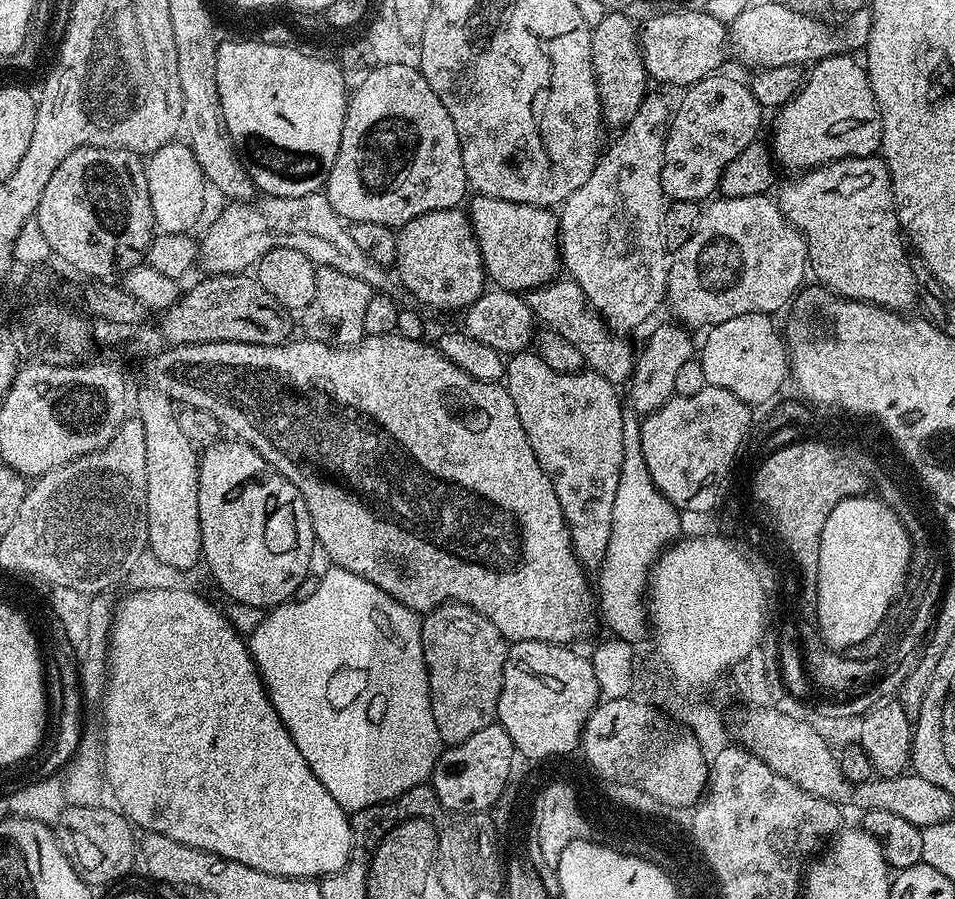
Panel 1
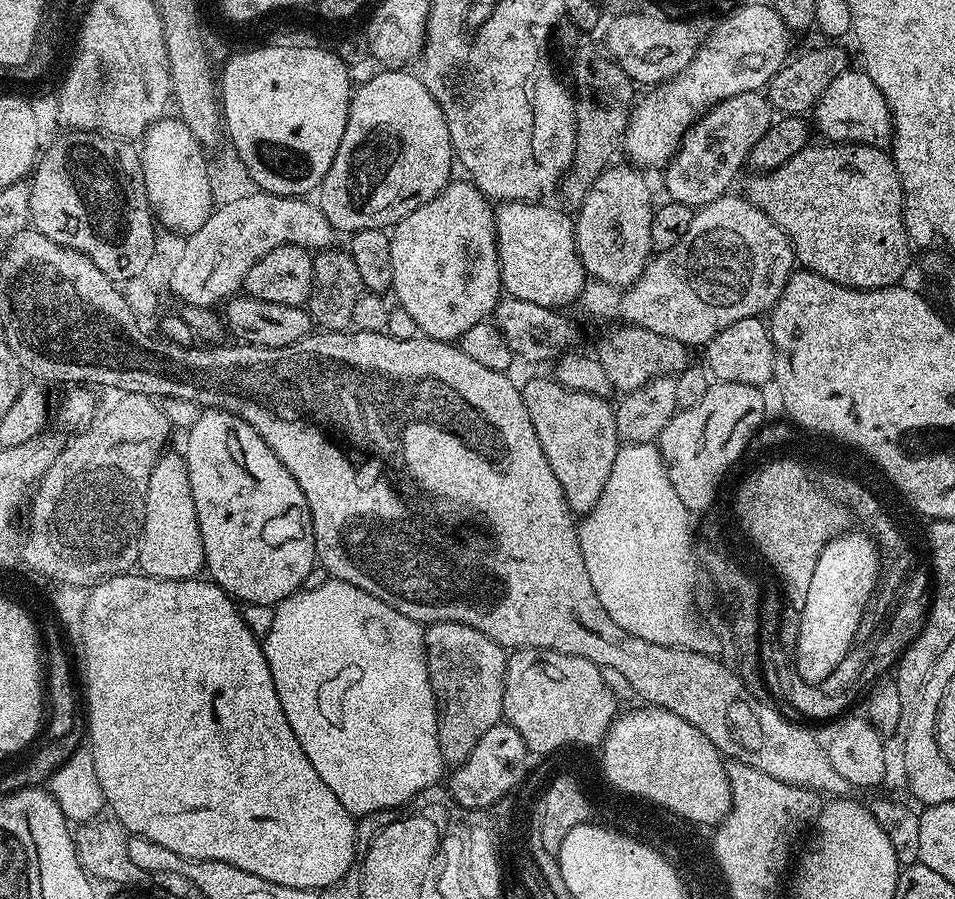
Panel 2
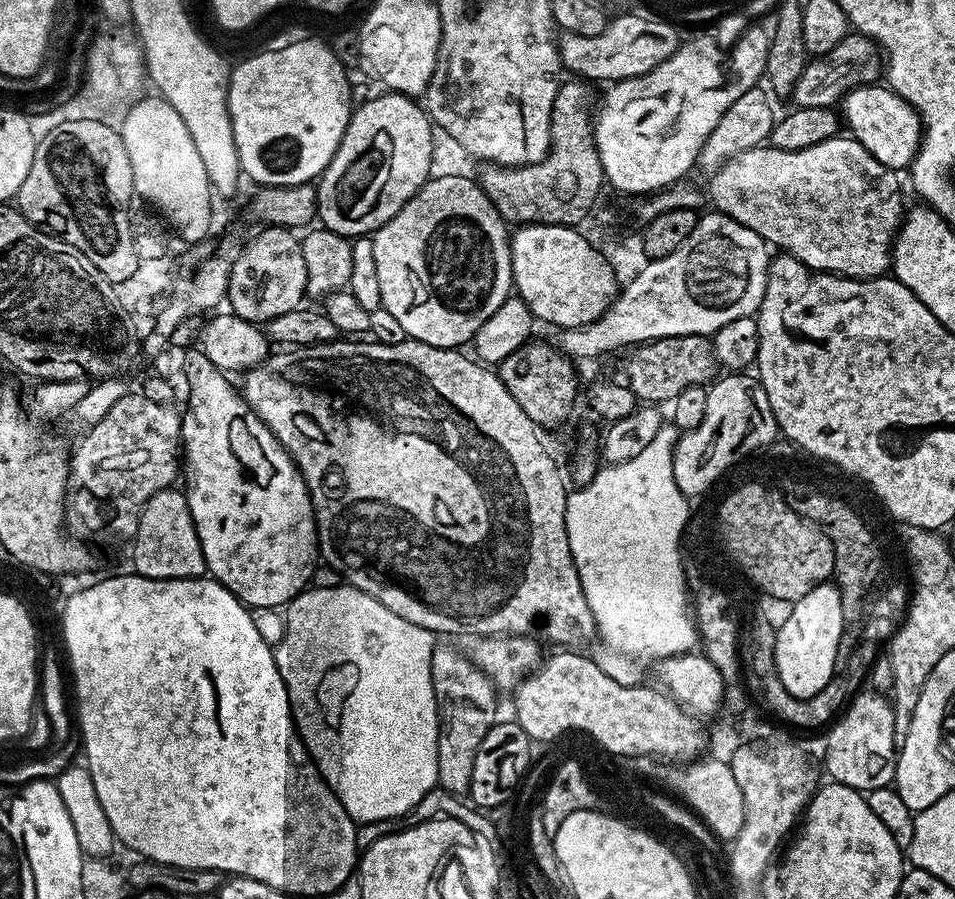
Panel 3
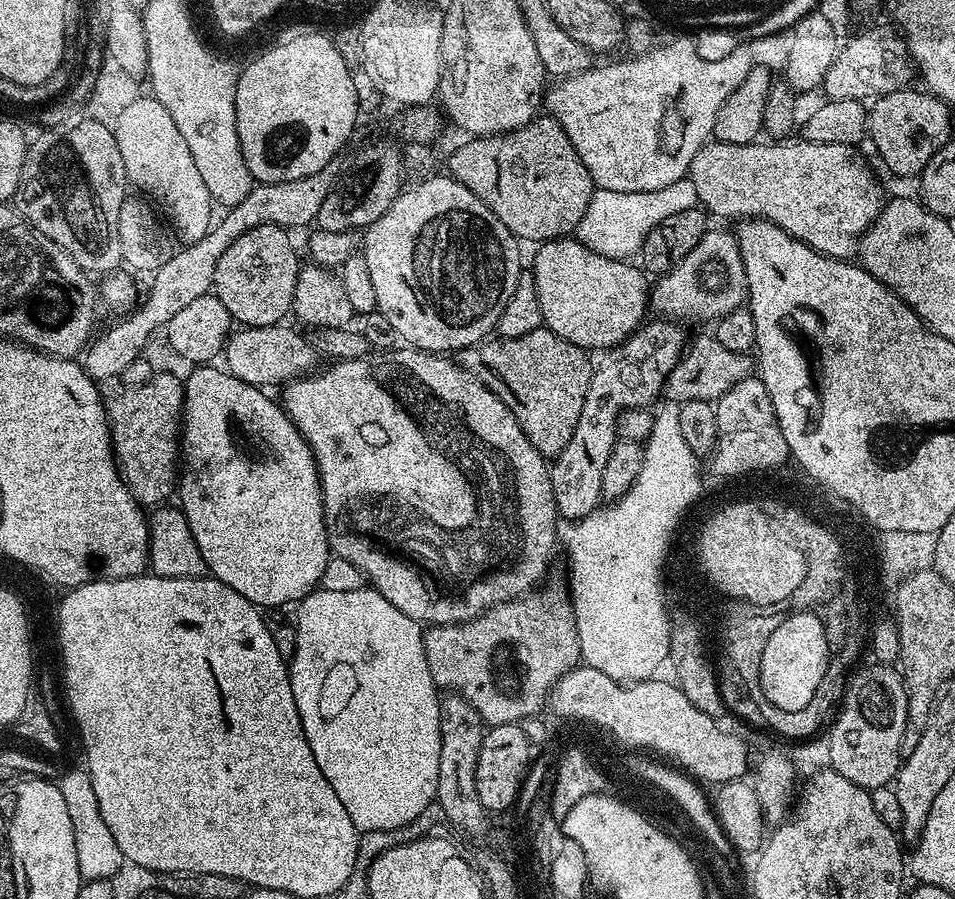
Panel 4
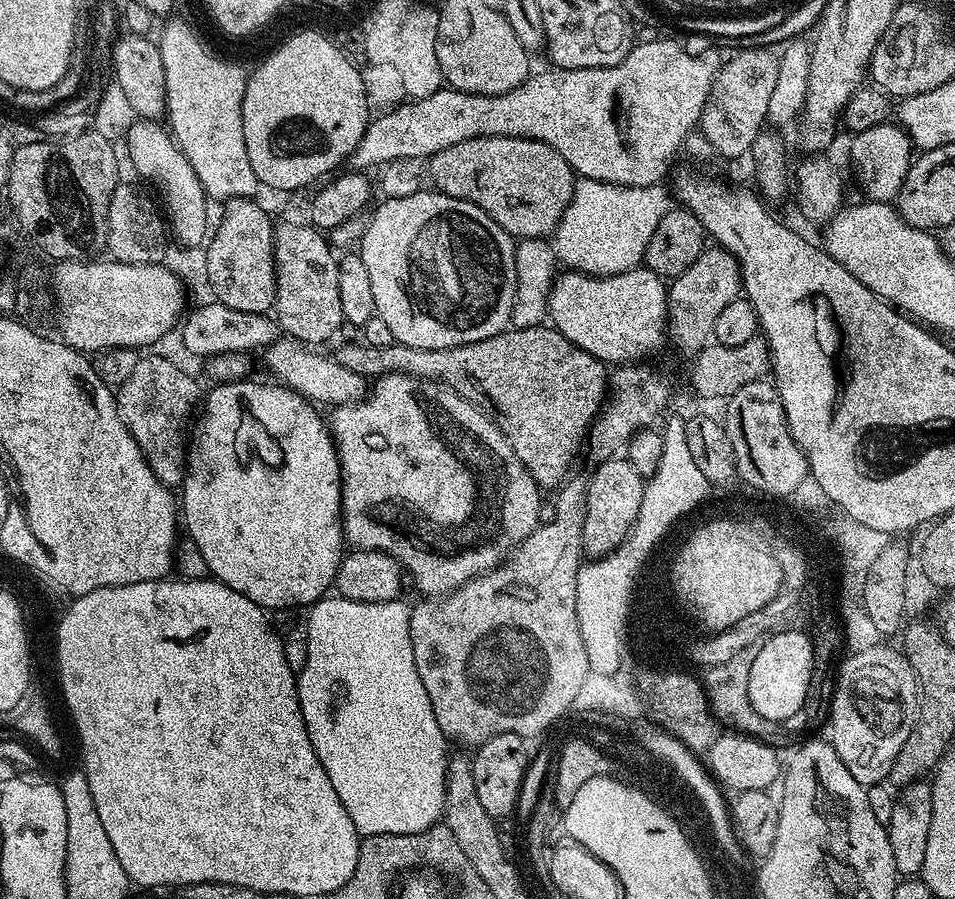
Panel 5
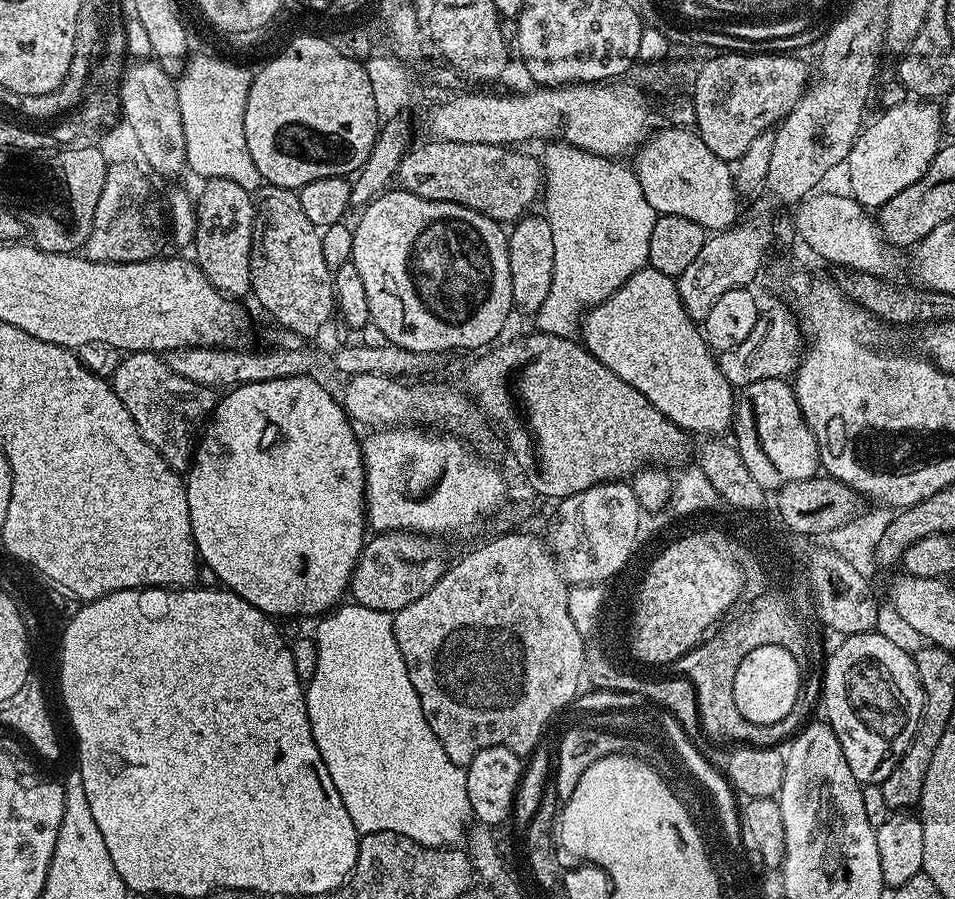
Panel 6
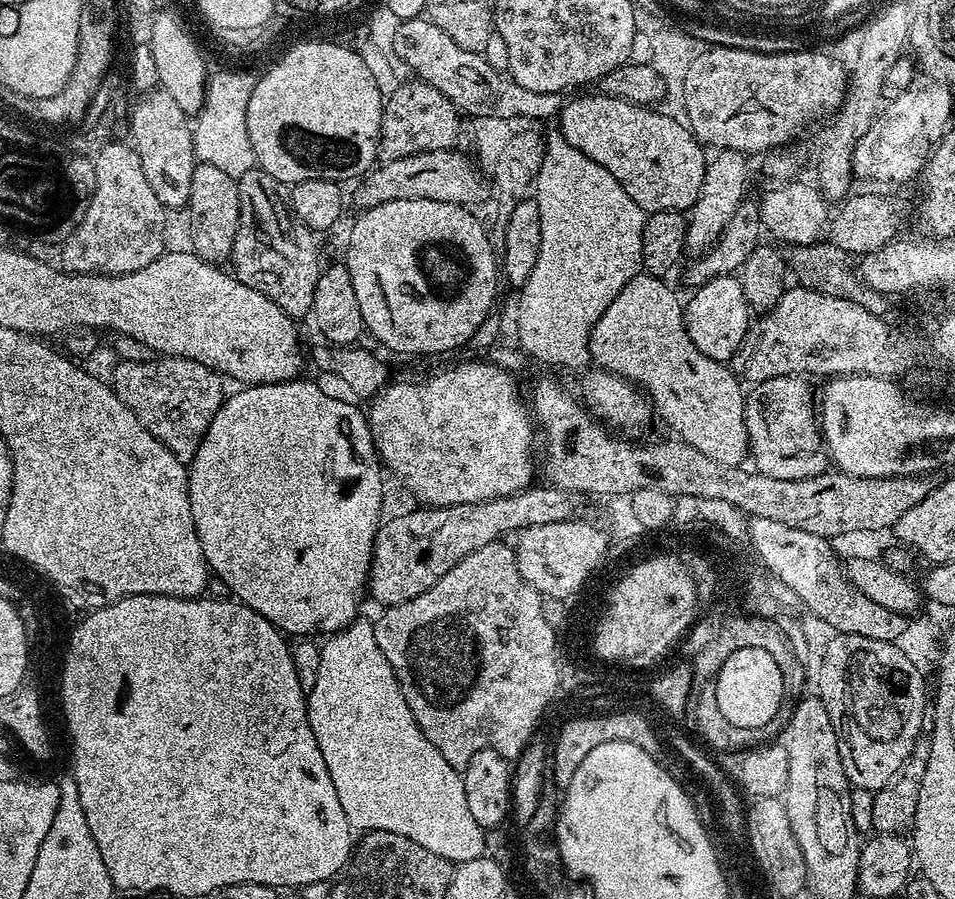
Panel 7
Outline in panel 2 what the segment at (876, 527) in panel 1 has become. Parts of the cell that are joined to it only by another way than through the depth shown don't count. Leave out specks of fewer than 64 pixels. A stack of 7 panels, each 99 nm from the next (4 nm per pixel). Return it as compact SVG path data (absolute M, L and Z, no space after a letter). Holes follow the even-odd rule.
M847 530L840 535L835 536L833 540L829 540L827 546L822 550L822 554L818 558L818 566L814 566L814 579L810 582L810 590L806 593L806 602L799 609L800 612L800 624L797 630L797 644L794 649L794 671L797 677L803 683L809 686L823 685L824 680L836 667L843 665L847 658L847 654L851 651L854 645L857 643L856 635L860 632L860 623L866 620L865 609L868 606L871 598L871 592L875 588L876 580L880 576L882 569L882 555L880 549L877 547L875 539L867 531L858 530L860 532L854 532L855 530Z

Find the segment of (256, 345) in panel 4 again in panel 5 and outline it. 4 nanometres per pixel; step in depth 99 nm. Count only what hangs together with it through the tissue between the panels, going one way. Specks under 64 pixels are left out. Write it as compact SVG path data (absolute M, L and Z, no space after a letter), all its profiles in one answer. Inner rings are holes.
M279 338L263 353L268 368L275 379L285 388L292 388L300 396L323 406L329 400L332 406L341 404L355 404L366 395L365 377L346 370L346 366L338 366L338 362L331 355L319 356L319 351L313 350L307 344L301 344L291 338Z

